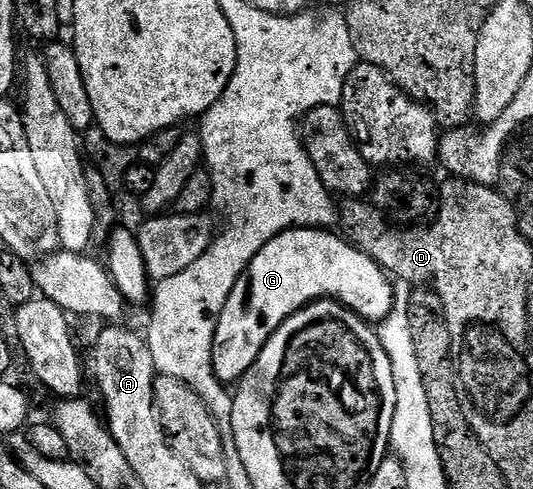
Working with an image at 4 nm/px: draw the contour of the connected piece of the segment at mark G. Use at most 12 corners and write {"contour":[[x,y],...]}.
{"contour":[[294,227],[253,257],[218,315],[211,364],[238,384],[302,307],[368,321],[387,272],[327,229]]}

